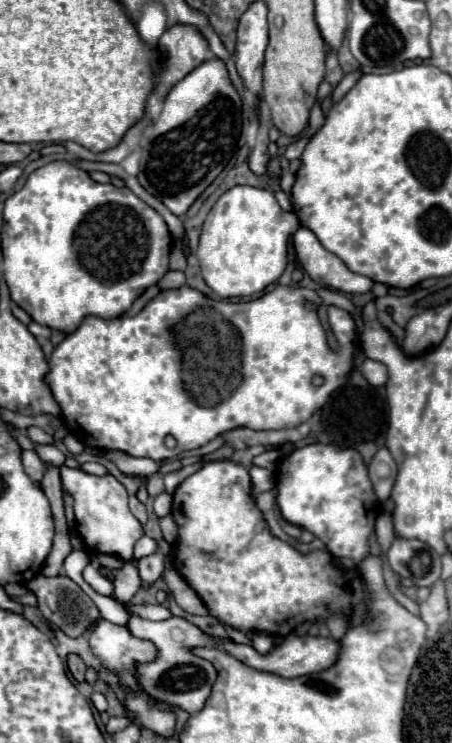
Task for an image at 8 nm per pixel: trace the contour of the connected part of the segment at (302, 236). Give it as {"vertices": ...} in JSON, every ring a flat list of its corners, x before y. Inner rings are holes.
{"vertices":[[299,227,295,231,293,245,299,263,317,283,341,293,367,293,373,287,373,281,369,277,351,273,347,265,339,261,339,257,323,249,315,233,311,233,307,227]]}

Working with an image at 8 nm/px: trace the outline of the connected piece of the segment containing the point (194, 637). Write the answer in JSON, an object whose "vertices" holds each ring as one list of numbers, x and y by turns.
{"vertices":[[131,615,127,627,131,629,131,633,135,637,151,639,157,645,157,651,159,651,157,661,139,665,139,669,137,669,141,689,145,693,149,693,153,699,171,703,173,707,185,709,187,713,201,711,209,693,211,693,211,687,217,679,217,671,215,671,211,661,197,657,193,653,193,647,195,645,209,645,209,647,215,647,215,649,223,649,223,641,227,641,227,639,207,635,197,625,189,623,183,617,175,617,175,615,165,619,165,621,147,621,147,619]]}

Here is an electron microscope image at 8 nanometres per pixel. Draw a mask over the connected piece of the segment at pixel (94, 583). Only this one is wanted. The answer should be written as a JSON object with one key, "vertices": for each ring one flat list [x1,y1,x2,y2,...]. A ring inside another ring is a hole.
{"vertices":[[87,565,83,569,83,579,99,593,99,595,113,595,113,583,105,579,93,565]]}

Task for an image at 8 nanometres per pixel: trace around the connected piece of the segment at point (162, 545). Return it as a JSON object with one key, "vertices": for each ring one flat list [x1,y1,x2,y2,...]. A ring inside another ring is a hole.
{"vertices":[[159,539,157,541,157,551,153,555,147,555,143,559,137,561,137,567,139,567,139,575,141,575,141,581,143,585,151,585,153,581,157,581,163,573,163,561,165,561,165,555,171,551,171,545,165,541,165,539]]}

